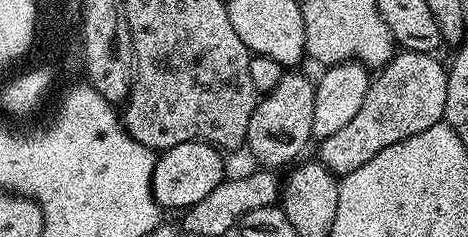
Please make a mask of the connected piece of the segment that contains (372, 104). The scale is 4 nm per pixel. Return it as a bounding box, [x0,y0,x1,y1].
[318,52,448,175]

